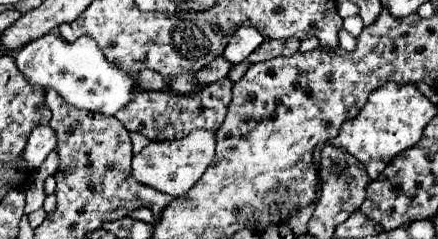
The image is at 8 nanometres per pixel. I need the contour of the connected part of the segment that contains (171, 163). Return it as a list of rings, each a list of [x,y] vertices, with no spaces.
[[[199,129],[179,141],[161,141],[161,143],[153,141],[151,145],[147,145],[139,155],[133,157],[131,175],[135,177],[135,181],[143,185],[169,193],[173,197],[181,197],[199,181],[199,177],[211,165],[213,157],[215,157],[215,133]]]

